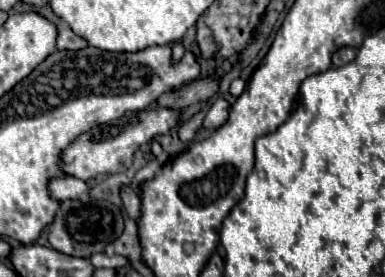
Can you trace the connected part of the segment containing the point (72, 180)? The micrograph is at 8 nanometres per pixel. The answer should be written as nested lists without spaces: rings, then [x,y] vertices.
[[[56,177],[48,179],[48,191],[52,199],[66,201],[66,199],[78,199],[88,193],[88,185],[82,179],[76,177]]]

